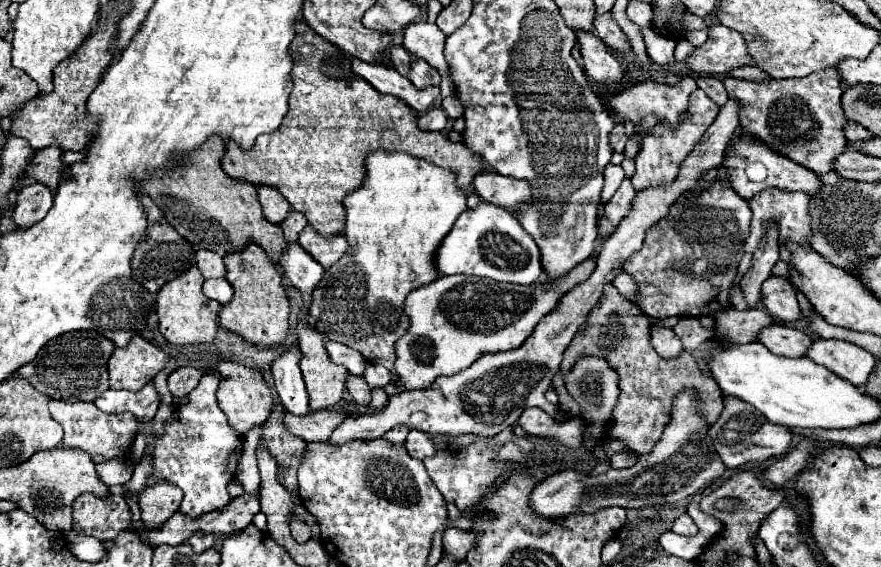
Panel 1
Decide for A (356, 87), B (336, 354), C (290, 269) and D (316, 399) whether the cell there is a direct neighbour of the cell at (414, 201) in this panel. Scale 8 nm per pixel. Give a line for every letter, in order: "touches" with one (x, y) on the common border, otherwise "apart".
A: touches (404, 153)
B: touches (350, 347)
C: touches (321, 283)
D: touches (321, 332)

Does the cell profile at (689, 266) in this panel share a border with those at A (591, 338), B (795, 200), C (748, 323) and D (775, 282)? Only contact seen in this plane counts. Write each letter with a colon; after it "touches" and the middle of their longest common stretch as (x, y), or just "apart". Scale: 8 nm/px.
A: touches (643, 311)
B: touches (749, 225)
C: touches (722, 310)
D: apart

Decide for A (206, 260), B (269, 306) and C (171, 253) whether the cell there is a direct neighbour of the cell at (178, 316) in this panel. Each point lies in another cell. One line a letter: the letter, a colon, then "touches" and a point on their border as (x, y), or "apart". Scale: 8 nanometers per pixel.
A: touches (200, 271)
B: touches (218, 315)
C: touches (175, 277)

